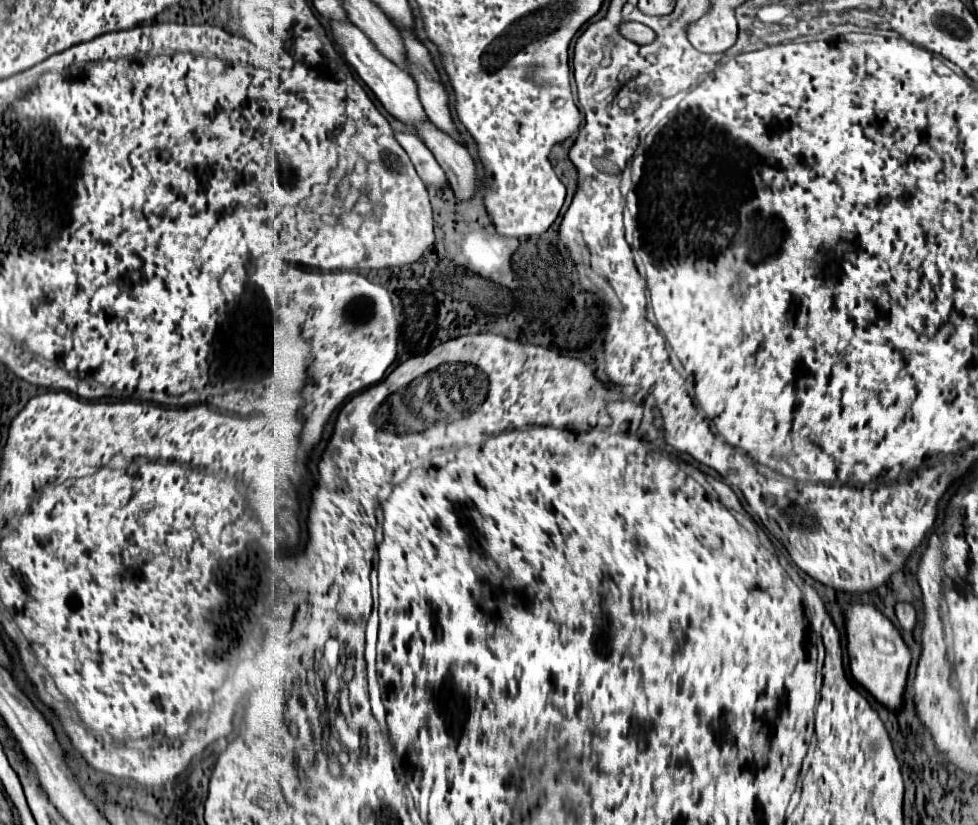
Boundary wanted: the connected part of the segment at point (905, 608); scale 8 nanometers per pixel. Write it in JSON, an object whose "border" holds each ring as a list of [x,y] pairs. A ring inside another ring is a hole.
{"border":[[[897,603],[895,613],[897,613],[897,619],[899,619],[899,623],[901,623],[901,627],[903,627],[905,631],[911,631],[911,629],[915,627],[915,623],[917,623],[917,613],[915,613],[913,605],[909,605],[909,603]]]}

